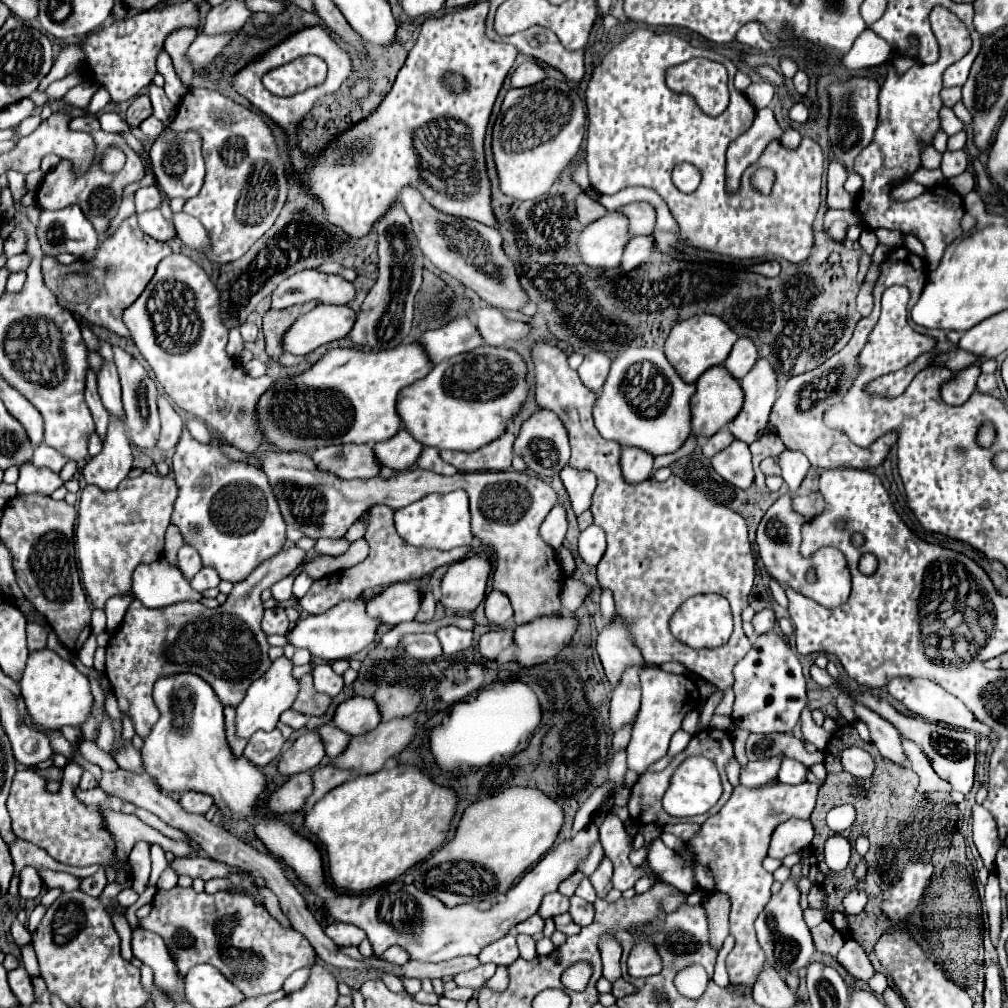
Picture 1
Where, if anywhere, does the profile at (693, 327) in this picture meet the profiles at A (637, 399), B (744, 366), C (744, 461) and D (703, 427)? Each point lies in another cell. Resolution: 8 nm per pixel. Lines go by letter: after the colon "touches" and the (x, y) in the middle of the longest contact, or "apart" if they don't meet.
A: touches (674, 369)
B: touches (731, 350)
C: apart
D: touches (707, 371)

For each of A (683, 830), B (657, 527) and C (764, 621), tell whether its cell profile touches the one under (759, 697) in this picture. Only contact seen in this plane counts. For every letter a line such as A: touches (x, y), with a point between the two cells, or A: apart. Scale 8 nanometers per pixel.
A: apart
B: touches (738, 662)
C: touches (767, 632)

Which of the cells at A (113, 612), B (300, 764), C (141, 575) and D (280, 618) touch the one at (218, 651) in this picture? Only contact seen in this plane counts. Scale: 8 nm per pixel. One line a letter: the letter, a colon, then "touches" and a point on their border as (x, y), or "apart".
A: touches (124, 614)
B: apart
C: touches (163, 606)
D: touches (261, 623)

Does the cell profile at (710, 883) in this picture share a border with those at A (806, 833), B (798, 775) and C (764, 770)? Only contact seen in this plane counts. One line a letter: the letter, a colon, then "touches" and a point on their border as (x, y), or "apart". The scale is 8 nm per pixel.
A: touches (779, 824)
B: touches (791, 784)
C: touches (752, 787)

